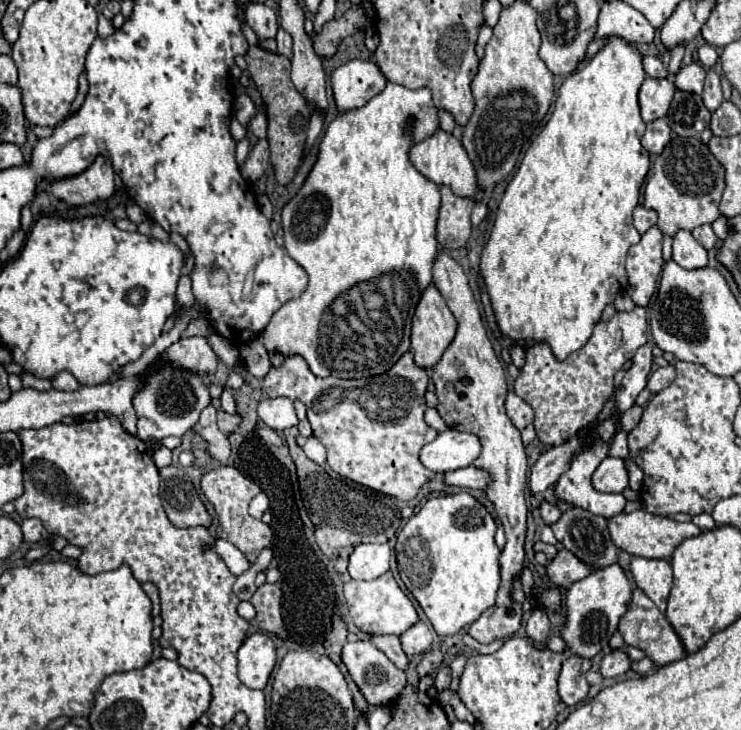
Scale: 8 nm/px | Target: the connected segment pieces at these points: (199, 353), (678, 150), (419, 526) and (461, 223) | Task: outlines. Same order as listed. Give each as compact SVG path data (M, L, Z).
M204 336L180 338L166 350L166 356L170 356L170 360L178 360L182 368L190 368L192 372L198 374L214 372L218 362L218 356L214 354L212 346L208 344L208 338Z
M674 136L670 144L664 148L664 152L654 160L650 176L646 180L644 188L644 208L658 212L658 228L674 236L678 230L694 230L702 224L712 224L720 216L720 196L724 190L724 168L720 162L712 156L706 144L702 144L698 138L680 138Z
M468 492L430 498L422 506L422 510L414 514L408 520L408 524L400 530L396 542L400 578L404 586L412 592L412 596L418 600L420 608L432 622L438 636L458 634L462 628L476 622L484 610L494 606L496 592L500 586L500 568L498 568L500 550L494 542L494 532L496 532L494 518Z
M440 186L442 206L436 224L436 238L438 244L446 250L462 248L470 238L470 210L474 202L470 198L460 198L450 188Z

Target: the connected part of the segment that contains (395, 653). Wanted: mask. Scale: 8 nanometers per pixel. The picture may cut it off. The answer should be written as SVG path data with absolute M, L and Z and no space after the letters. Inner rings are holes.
M384 634L384 636L368 636L368 642L372 642L376 648L380 648L400 670L408 668L408 658L400 648L400 638L392 636L392 634Z

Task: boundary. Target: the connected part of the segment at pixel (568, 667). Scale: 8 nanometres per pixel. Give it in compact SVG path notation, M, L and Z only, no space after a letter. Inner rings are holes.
M570 658L564 662L558 678L558 694L566 706L576 706L588 696L588 682L580 672L582 658Z

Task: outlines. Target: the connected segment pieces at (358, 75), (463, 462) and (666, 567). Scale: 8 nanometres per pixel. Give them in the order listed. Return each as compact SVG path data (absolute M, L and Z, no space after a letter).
M350 60L334 70L332 90L338 110L352 110L364 106L370 98L380 94L386 78L372 60Z
M448 428L440 432L436 440L428 442L420 450L420 462L428 470L436 474L444 474L450 470L470 466L470 462L478 456L478 452L480 452L480 444L474 434L454 432L452 428Z
M632 558L630 564L632 578L636 586L664 612L666 600L672 588L672 568L668 560L648 560Z

